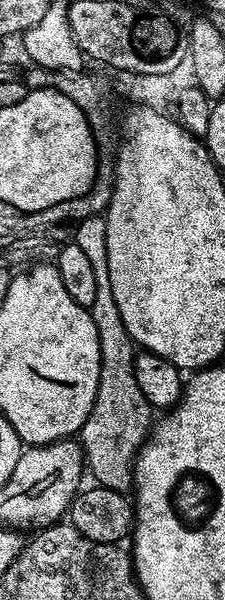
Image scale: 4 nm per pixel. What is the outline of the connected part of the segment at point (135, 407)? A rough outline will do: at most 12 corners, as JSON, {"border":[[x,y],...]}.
{"border":[[102,215],[74,225],[97,294],[101,378],[77,434],[86,471],[126,493],[152,427],[137,345],[113,302]]}

